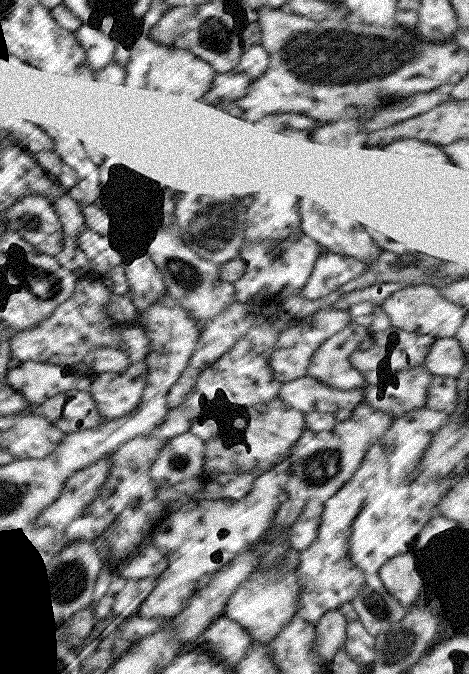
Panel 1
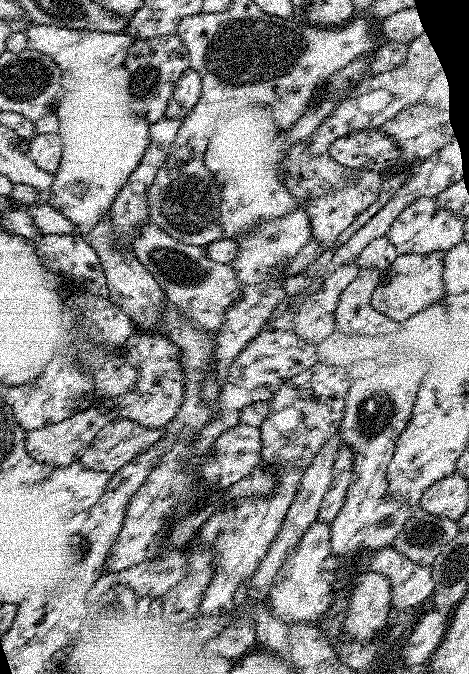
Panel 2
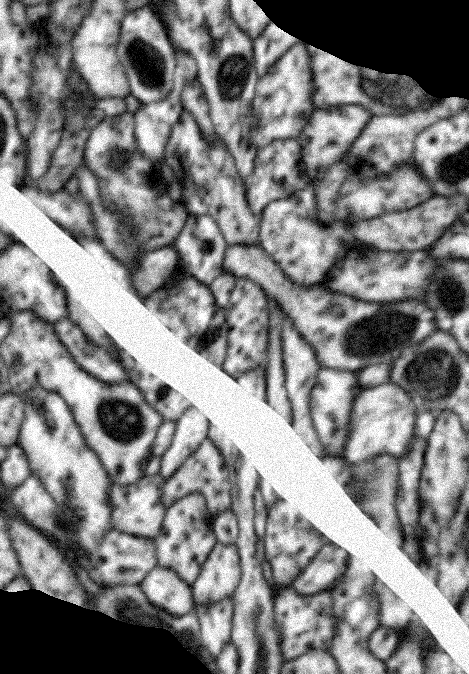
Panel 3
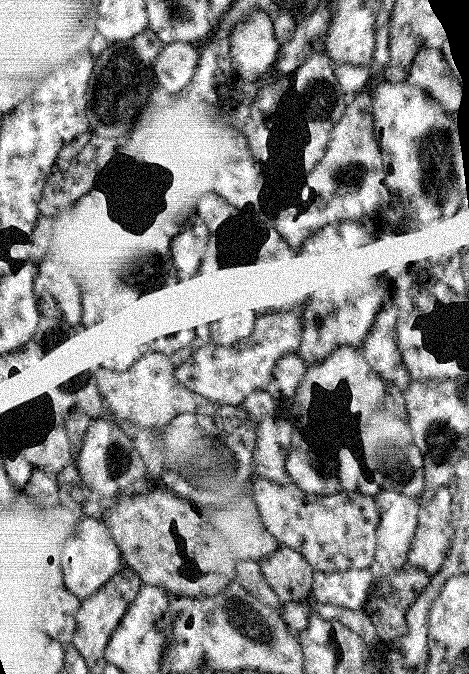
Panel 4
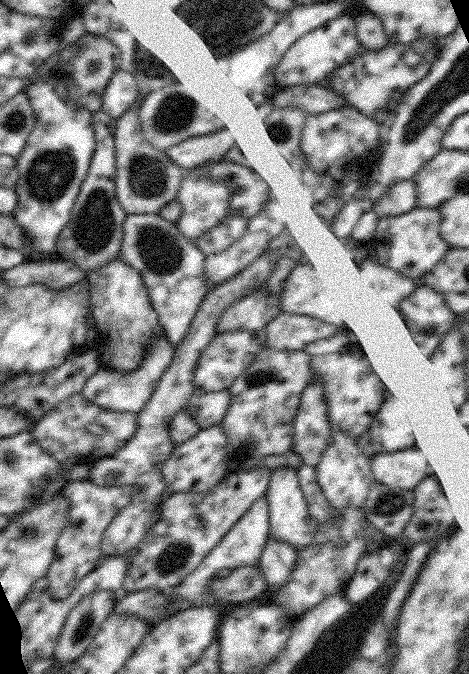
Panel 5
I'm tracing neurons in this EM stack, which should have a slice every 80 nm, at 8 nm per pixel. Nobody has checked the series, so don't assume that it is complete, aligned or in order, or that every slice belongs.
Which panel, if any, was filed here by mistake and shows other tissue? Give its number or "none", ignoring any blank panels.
4

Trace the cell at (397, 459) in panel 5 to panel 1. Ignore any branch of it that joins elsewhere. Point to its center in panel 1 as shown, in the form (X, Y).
(402, 579)

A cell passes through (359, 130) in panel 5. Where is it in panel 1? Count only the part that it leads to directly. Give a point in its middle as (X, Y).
(331, 271)

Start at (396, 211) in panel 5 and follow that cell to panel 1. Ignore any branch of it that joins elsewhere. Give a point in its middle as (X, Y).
(419, 310)

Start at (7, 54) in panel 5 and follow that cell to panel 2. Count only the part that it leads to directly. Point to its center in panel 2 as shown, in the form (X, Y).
(87, 58)

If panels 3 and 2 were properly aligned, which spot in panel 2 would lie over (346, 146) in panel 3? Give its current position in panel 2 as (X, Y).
(58, 426)

